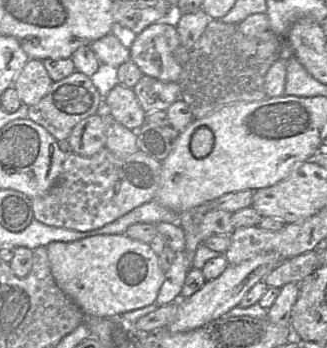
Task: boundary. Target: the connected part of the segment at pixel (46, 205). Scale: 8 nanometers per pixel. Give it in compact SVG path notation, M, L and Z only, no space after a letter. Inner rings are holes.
M105 147L90 157L69 152L66 154L60 175L49 190L31 199L33 218L49 226L80 232L101 228L132 209L153 200L160 185L160 175L161 162L139 149L126 157L119 157Z

